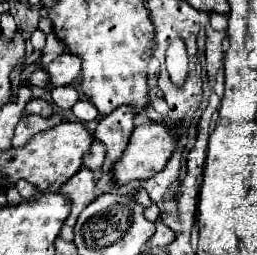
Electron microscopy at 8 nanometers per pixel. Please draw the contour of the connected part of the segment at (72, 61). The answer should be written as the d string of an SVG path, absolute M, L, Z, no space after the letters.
M63 52L61 56L57 56L49 68L47 68L51 80L51 88L55 86L67 86L71 84L79 74L81 74L81 58L77 54L71 54L71 52Z

